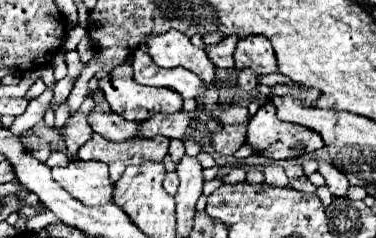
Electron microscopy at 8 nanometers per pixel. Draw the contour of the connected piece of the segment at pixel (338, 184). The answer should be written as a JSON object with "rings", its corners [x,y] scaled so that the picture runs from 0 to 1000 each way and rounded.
{"rings":[[[851,681],[851,731],[867,748],[867,782],[894,832],[920,832],[931,773],[926,773],[920,739],[899,706],[888,706],[883,689]]]}

